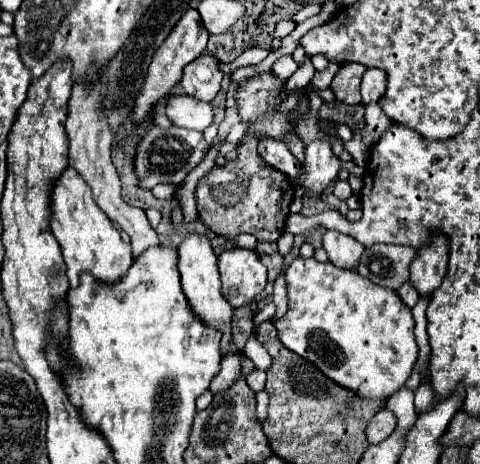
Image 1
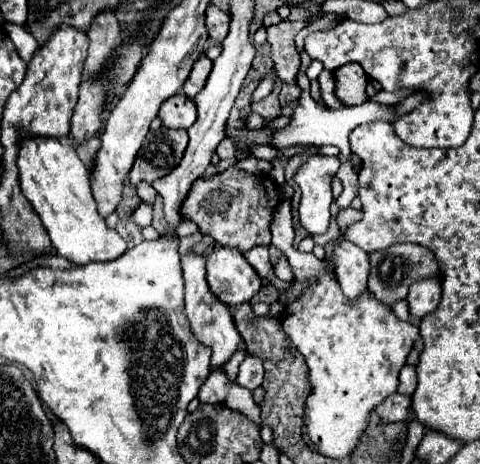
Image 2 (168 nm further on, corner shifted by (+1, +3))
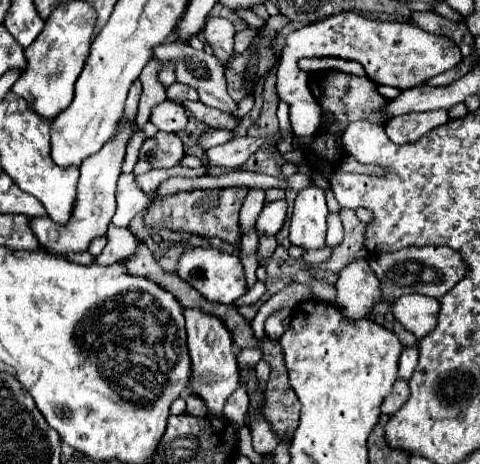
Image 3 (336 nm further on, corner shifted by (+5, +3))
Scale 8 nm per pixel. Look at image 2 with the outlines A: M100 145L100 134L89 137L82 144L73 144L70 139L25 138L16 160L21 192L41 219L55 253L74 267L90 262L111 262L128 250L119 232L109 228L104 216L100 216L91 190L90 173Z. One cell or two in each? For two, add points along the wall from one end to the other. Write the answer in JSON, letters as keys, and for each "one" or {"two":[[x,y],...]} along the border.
{"A":{"two":[[73,144],[74,151],[90,172]]}}

